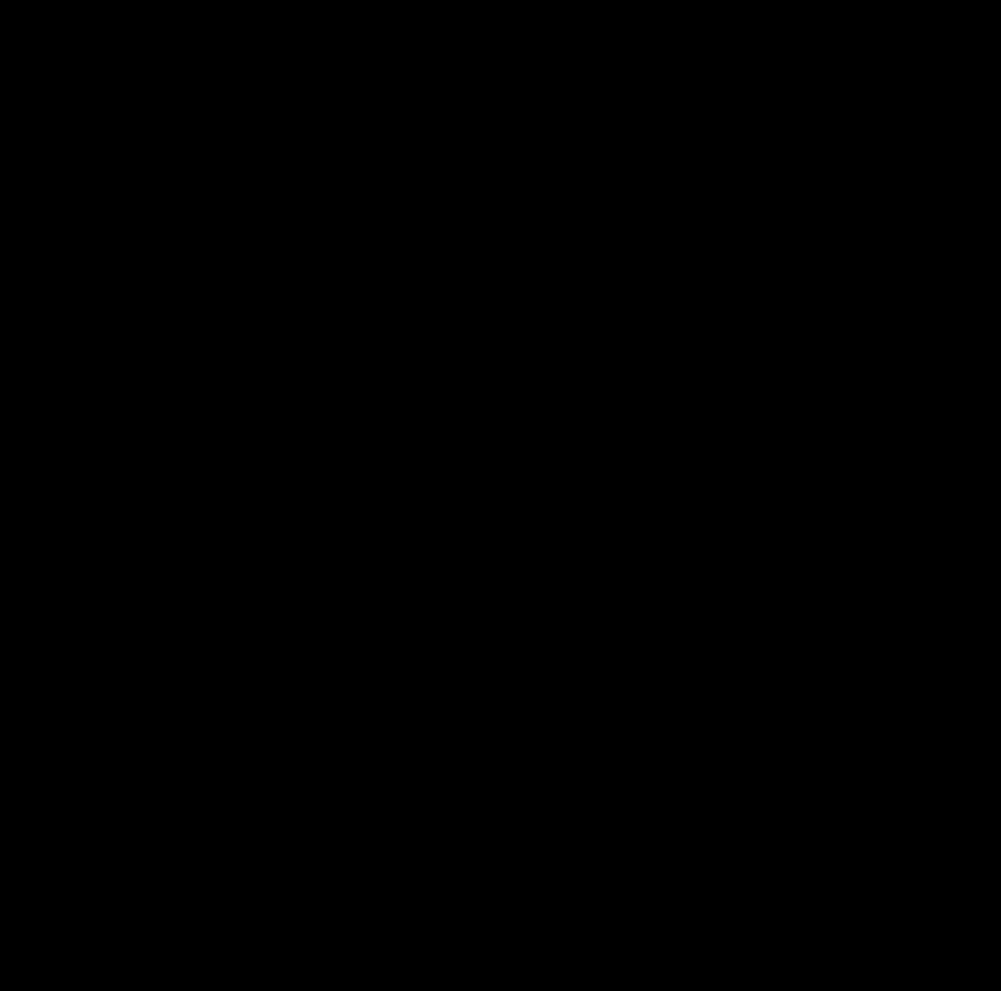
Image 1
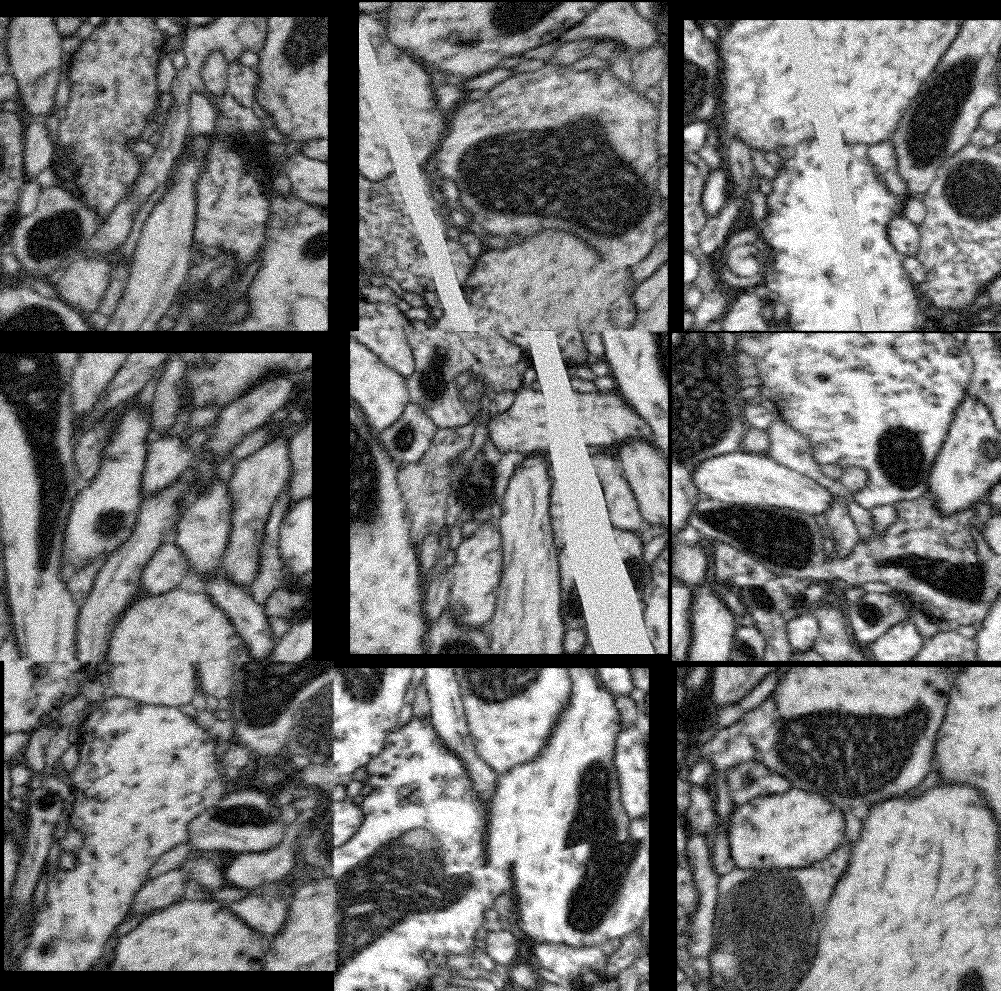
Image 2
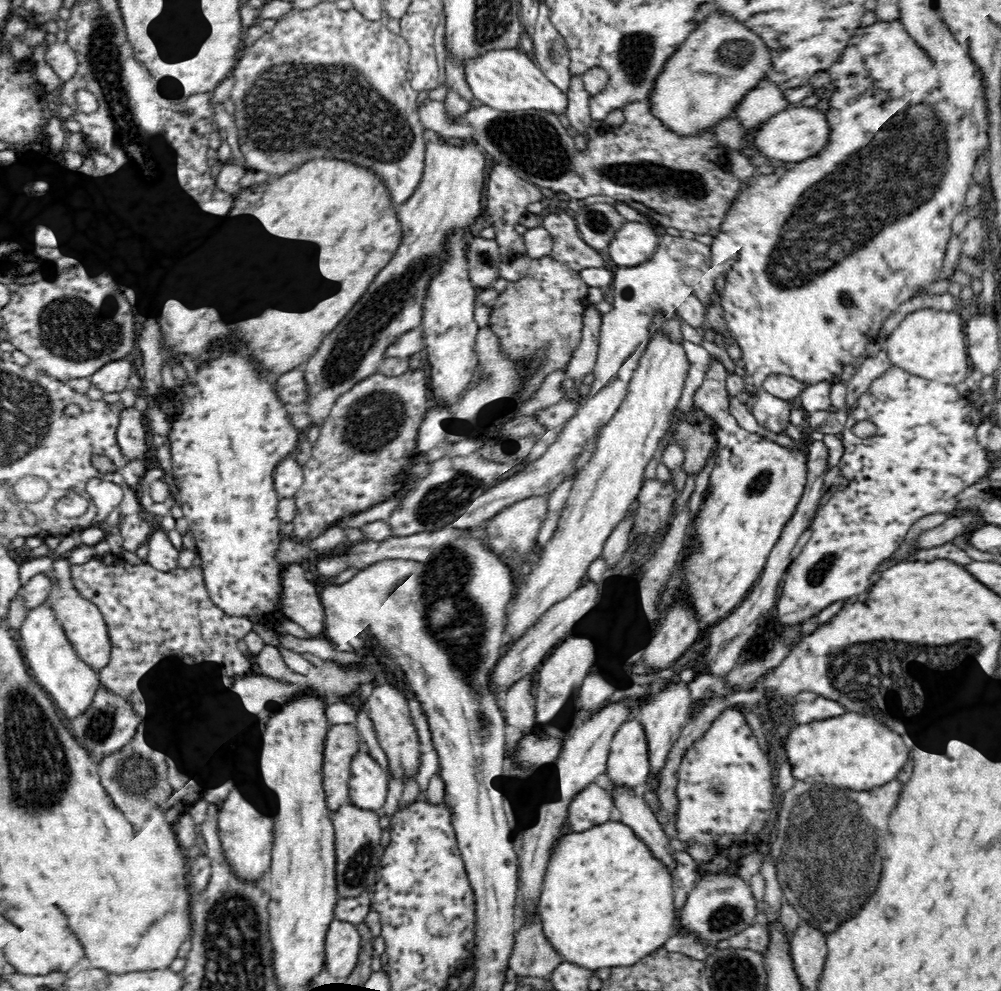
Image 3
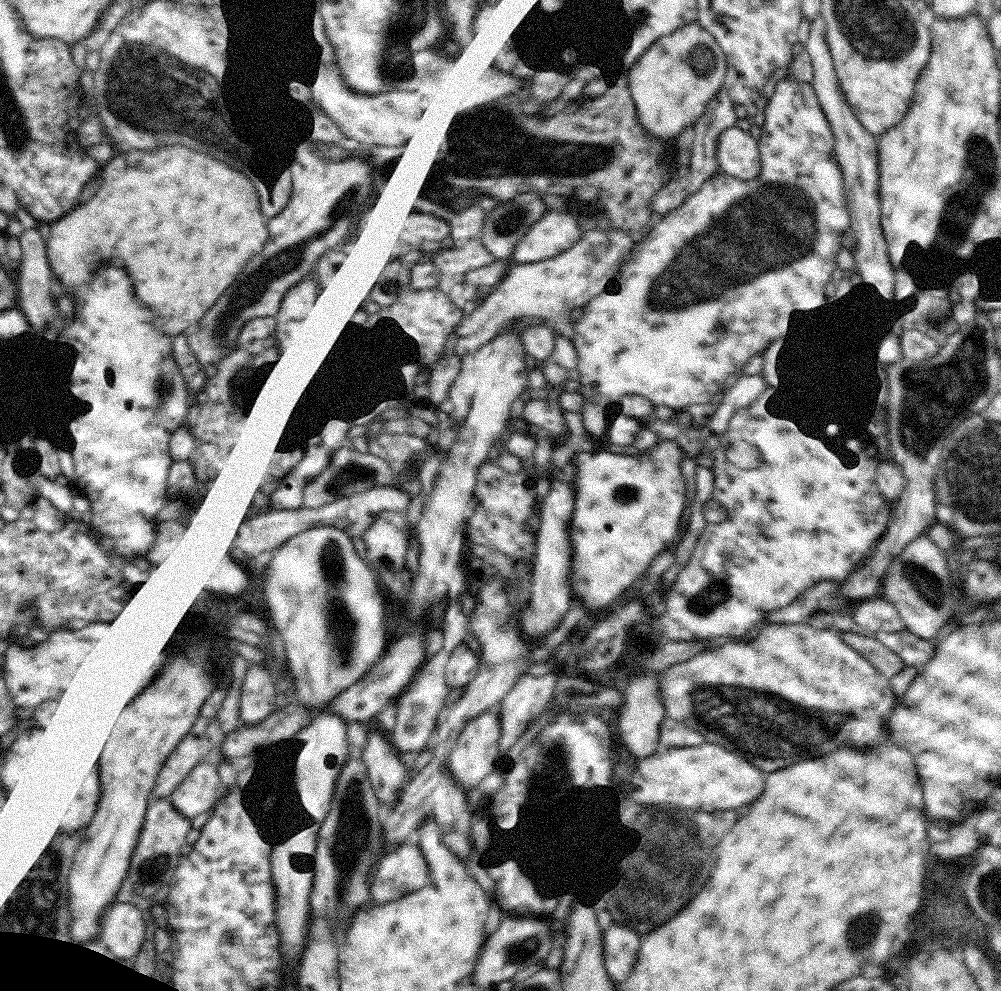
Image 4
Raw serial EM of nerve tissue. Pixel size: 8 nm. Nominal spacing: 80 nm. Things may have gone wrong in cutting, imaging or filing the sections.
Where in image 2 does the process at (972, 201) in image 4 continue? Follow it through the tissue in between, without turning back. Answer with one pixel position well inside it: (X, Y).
(581, 860)

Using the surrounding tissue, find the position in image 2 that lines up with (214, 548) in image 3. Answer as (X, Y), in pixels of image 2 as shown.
(823, 321)

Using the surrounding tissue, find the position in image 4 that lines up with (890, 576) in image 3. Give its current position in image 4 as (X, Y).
(777, 629)

